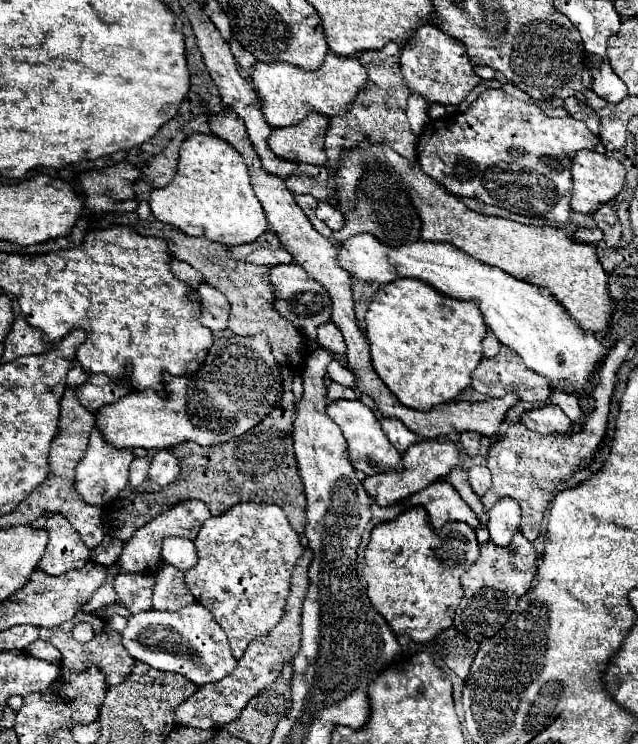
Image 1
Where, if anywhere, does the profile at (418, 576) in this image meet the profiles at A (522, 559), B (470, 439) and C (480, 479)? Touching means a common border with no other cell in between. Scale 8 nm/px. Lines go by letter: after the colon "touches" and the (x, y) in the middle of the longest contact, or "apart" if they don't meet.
A: touches (461, 585)
B: apart
C: apart

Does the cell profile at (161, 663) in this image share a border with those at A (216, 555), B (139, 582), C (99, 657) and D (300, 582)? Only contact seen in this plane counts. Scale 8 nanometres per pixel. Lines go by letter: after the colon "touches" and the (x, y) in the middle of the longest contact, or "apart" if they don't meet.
A: touches (220, 626)
B: touches (142, 611)
C: touches (126, 649)
D: touches (222, 677)

